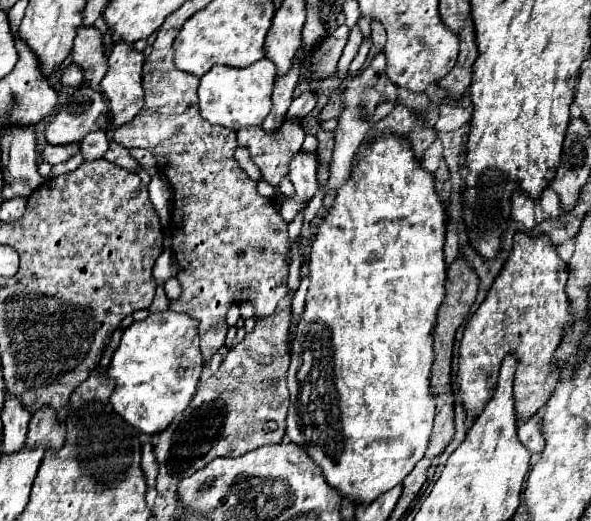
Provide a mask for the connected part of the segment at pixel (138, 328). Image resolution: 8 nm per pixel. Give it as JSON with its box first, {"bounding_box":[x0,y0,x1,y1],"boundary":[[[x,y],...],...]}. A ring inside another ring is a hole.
{"bounding_box":[107,312,203,434],"boundary":[[[183,312],[149,314],[141,322],[133,322],[121,336],[113,352],[107,376],[115,380],[111,406],[129,426],[143,434],[163,432],[175,416],[179,416],[191,402],[203,358],[199,352],[197,322]]]}

